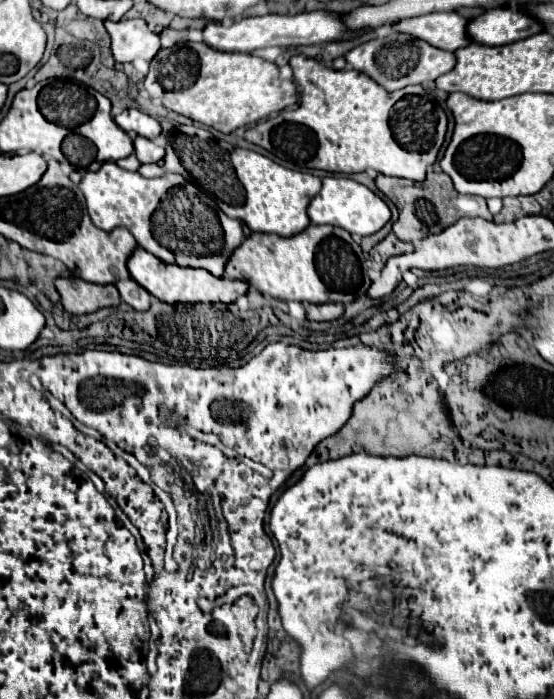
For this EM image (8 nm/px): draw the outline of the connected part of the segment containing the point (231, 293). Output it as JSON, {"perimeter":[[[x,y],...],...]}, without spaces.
{"perimeter":[[[135,248],[131,258],[127,260],[127,268],[131,272],[131,278],[139,282],[147,292],[151,292],[155,298],[167,304],[177,304],[177,302],[235,302],[241,294],[247,292],[247,282],[237,282],[237,280],[225,280],[217,278],[207,270],[201,268],[181,268],[177,264],[165,264],[157,256],[145,252],[143,248]]]}

